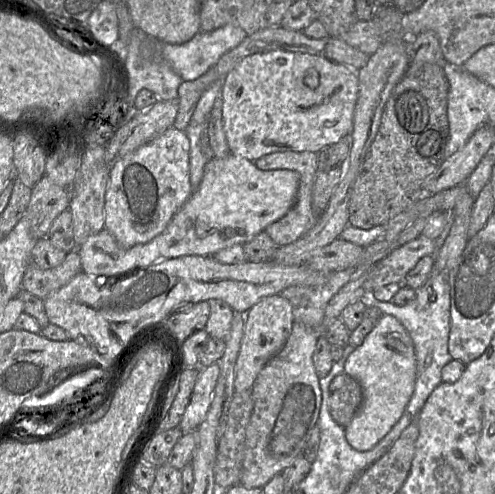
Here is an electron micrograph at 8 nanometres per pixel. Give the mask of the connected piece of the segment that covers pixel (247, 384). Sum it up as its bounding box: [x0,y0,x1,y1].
[234,294,293,393]

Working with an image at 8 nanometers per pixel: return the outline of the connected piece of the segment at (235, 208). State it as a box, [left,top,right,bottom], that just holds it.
[77,154,299,277]

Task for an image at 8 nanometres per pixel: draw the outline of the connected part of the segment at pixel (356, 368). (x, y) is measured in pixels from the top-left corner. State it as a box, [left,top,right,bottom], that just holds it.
[344,314,416,452]

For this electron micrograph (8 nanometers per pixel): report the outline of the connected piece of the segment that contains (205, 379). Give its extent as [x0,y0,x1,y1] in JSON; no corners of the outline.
[179,363,219,433]

